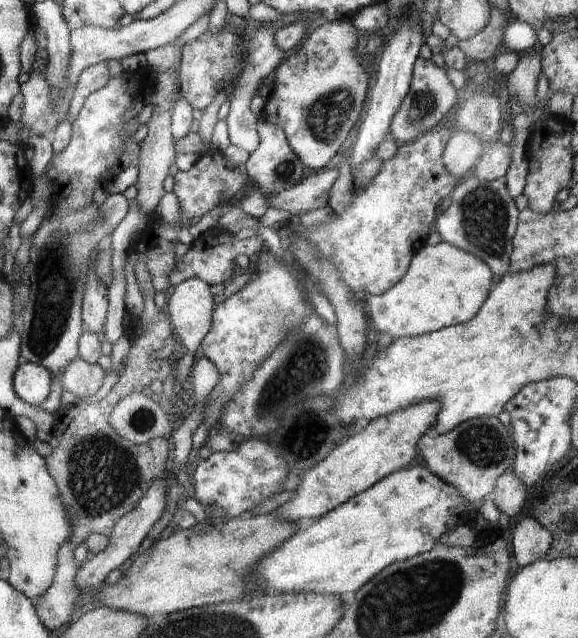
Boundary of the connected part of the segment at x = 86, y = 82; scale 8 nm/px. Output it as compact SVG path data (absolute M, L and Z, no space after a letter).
M108 61L98 62L82 70L75 83L71 104L67 111L67 119L73 124L82 109L86 98L101 87L104 87L111 78Z

